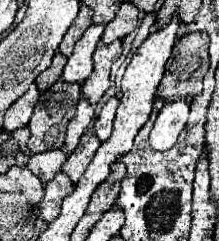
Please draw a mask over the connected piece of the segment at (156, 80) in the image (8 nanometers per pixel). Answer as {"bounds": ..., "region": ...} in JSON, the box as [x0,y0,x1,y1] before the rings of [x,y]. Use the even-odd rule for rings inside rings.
{"bounds":[58,18,178,218],"region":[[[172,18],[172,22],[150,34],[144,44],[136,50],[136,54],[132,56],[132,62],[128,64],[126,72],[124,72],[124,78],[122,78],[122,98],[120,98],[120,106],[116,110],[116,118],[114,118],[114,130],[112,130],[112,136],[100,144],[98,152],[94,154],[90,166],[86,168],[86,172],[82,174],[82,178],[78,180],[78,184],[74,186],[74,192],[70,196],[66,196],[62,200],[62,210],[58,214],[58,218],[82,218],[86,208],[88,208],[88,202],[90,202],[90,196],[92,192],[108,178],[110,174],[110,164],[120,160],[124,154],[128,154],[132,150],[132,142],[136,138],[136,134],[140,132],[140,128],[146,124],[146,120],[150,118],[150,112],[152,112],[152,104],[154,104],[154,96],[156,96],[156,88],[162,80],[162,74],[164,74],[164,66],[172,54],[172,46],[174,46],[174,40],[176,40],[176,30],[178,30],[178,18]]]}

